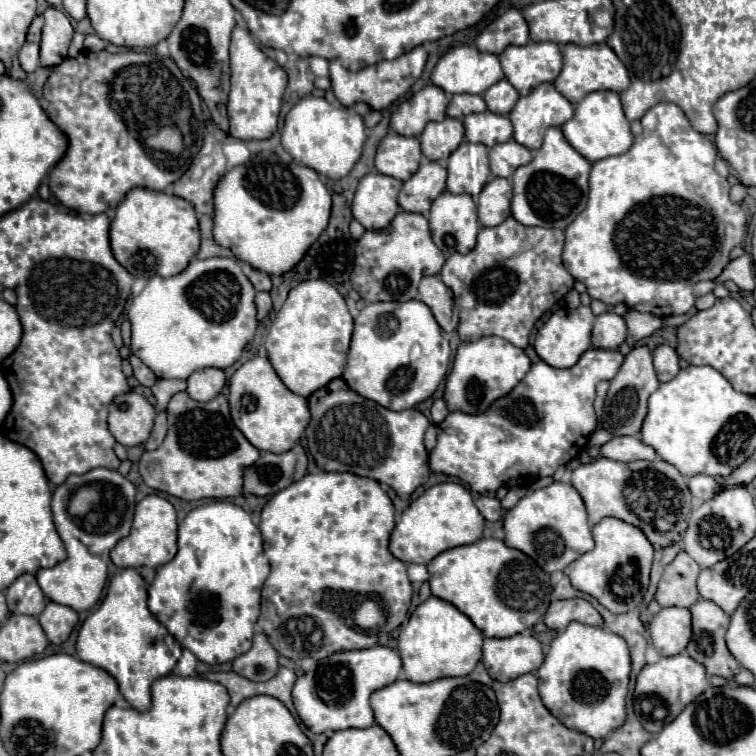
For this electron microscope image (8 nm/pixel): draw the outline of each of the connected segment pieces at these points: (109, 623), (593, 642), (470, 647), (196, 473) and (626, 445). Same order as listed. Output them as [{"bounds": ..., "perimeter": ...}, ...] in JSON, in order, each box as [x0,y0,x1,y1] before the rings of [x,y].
[{"bounds":[77,568,181,710],"perimeter":[[[133,568],[117,572],[111,578],[105,600],[93,616],[87,616],[77,634],[77,656],[83,662],[107,670],[135,710],[147,710],[151,706],[149,690],[153,680],[171,674],[181,656],[181,644],[149,612],[147,584]]]},{"bounds":[535,622,631,738],"perimeter":[[[571,622],[553,638],[545,662],[535,676],[539,680],[539,696],[551,714],[571,730],[579,730],[591,738],[605,738],[625,722],[629,672],[631,660],[623,638],[605,628]]]},{"bounds":[397,596,483,684],"perimeter":[[[431,596],[415,608],[397,642],[405,678],[417,684],[425,684],[447,676],[467,676],[481,660],[483,634],[451,602]]]},{"bounds":[139,392,261,500],"perimeter":[[[179,392],[171,398],[167,414],[169,430],[163,444],[153,452],[145,452],[139,460],[143,482],[183,500],[241,496],[243,470],[253,466],[261,452],[233,424],[227,398],[219,394],[211,402],[197,402],[187,392]]]},{"bounds":[599,436,657,462],"perimeter":[[[619,436],[611,438],[607,444],[601,446],[599,456],[619,460],[619,462],[633,462],[633,460],[657,460],[657,452],[641,442],[641,436]]]}]

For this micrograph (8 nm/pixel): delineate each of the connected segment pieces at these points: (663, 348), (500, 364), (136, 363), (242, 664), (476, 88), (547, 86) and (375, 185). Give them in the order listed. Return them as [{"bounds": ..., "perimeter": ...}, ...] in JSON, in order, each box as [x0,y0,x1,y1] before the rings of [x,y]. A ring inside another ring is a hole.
[{"bounds":[653,344,679,382],"perimeter":[[[661,344],[653,350],[653,366],[655,366],[655,372],[657,372],[657,378],[659,382],[669,382],[677,376],[679,372],[679,358],[677,358],[677,352],[667,346],[667,344]]]},{"bounds":[445,336,531,414],"perimeter":[[[483,336],[473,342],[463,342],[457,348],[455,360],[453,360],[453,370],[447,376],[445,384],[445,402],[449,410],[463,410],[467,414],[479,414],[487,410],[487,406],[495,400],[501,398],[503,394],[509,394],[517,382],[527,374],[531,362],[527,354],[507,342],[505,338],[499,336]]]},{"bounds":[123,346,157,386],"perimeter":[[[123,346],[123,358],[129,358],[129,362],[131,362],[131,366],[133,366],[133,376],[135,376],[143,386],[153,386],[153,384],[155,384],[157,376],[155,376],[137,356],[129,356],[129,348],[125,348],[125,346]]]},{"bounds":[233,632,279,682],"perimeter":[[[257,632],[249,652],[233,660],[233,670],[253,682],[265,682],[279,670],[279,654],[263,632]]]},{"bounds":[431,46,505,94],"perimeter":[[[455,46],[441,56],[441,60],[437,62],[431,74],[431,82],[449,94],[483,94],[503,76],[505,74],[501,70],[497,54],[483,54],[475,46]]]},{"bounds":[509,82,573,150],"perimeter":[[[543,82],[531,94],[521,96],[517,100],[513,110],[509,112],[509,118],[511,118],[513,130],[515,130],[513,138],[519,144],[527,146],[529,150],[539,150],[539,146],[543,142],[543,134],[549,126],[563,126],[567,120],[573,118],[573,104],[563,94],[559,94],[551,82]]]},{"bounds":[351,172,401,230],"perimeter":[[[379,172],[365,174],[355,190],[351,204],[353,218],[359,220],[365,230],[381,230],[383,226],[389,226],[391,218],[399,210],[397,194],[401,184],[401,180]]]}]

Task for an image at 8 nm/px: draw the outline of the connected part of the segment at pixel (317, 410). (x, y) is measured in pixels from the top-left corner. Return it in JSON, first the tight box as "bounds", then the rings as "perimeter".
{"bounds":[305,378,429,500],"perimeter":[[[343,378],[329,382],[325,388],[309,396],[311,426],[305,432],[309,452],[317,466],[325,472],[351,472],[375,478],[391,486],[403,500],[429,480],[429,454],[423,444],[429,420],[415,408],[393,412],[377,402],[355,394]]]}

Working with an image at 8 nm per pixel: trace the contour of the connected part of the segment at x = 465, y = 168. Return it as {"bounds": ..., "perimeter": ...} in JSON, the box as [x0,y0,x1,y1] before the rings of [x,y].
{"bounds":[447,142,489,196],"perimeter":[[[461,142],[459,148],[447,158],[447,190],[453,194],[471,194],[479,196],[479,190],[489,182],[489,158],[487,146]]]}

